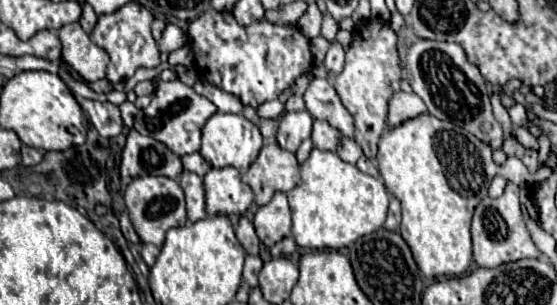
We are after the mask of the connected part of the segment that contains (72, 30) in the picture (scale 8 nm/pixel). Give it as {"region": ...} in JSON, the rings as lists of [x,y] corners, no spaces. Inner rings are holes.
{"region":[[[70,23],[58,29],[62,43],[62,61],[74,69],[84,81],[92,83],[106,77],[108,53],[90,41],[80,23]]]}

